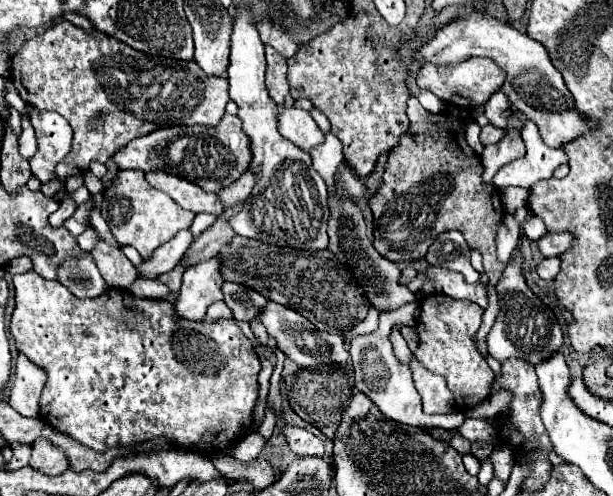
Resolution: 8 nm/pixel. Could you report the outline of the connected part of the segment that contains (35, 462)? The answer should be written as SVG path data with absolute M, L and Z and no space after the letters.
M37 439L33 443L33 453L31 453L29 465L33 469L39 469L41 473L59 475L67 469L67 459L65 459L65 453L59 447L55 447L53 443L49 443L45 439Z

